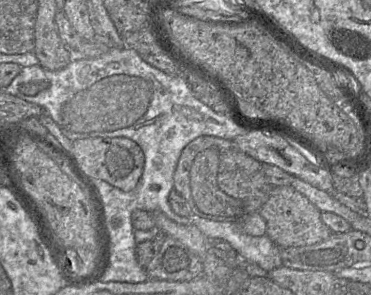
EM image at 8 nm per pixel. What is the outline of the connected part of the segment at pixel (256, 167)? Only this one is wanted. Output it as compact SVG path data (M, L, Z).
M200 136L189 144L185 146L183 149L180 158L178 160L176 170L174 172L174 189L176 189L183 198L187 201L192 214L200 216L205 219L220 221L220 222L241 222L244 218L246 218L249 214L253 212L258 212L261 206L267 201L271 189L277 187L270 185L263 175L262 164L246 153L242 152L232 140L218 138L215 136Z

